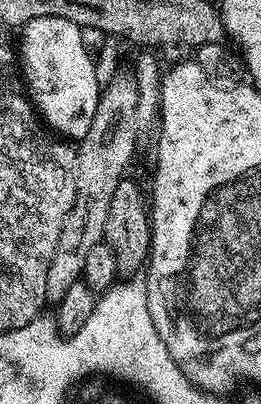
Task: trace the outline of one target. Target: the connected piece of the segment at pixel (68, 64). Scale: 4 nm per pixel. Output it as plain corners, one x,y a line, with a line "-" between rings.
37,17
37,21
29,21
21,28
20,35
23,36
17,39
17,55
21,60
21,75
42,122
64,140
83,139
89,133
89,125
93,125
93,113
97,113
101,81
95,72
96,60
81,41
80,27
73,21
65,21
65,17

